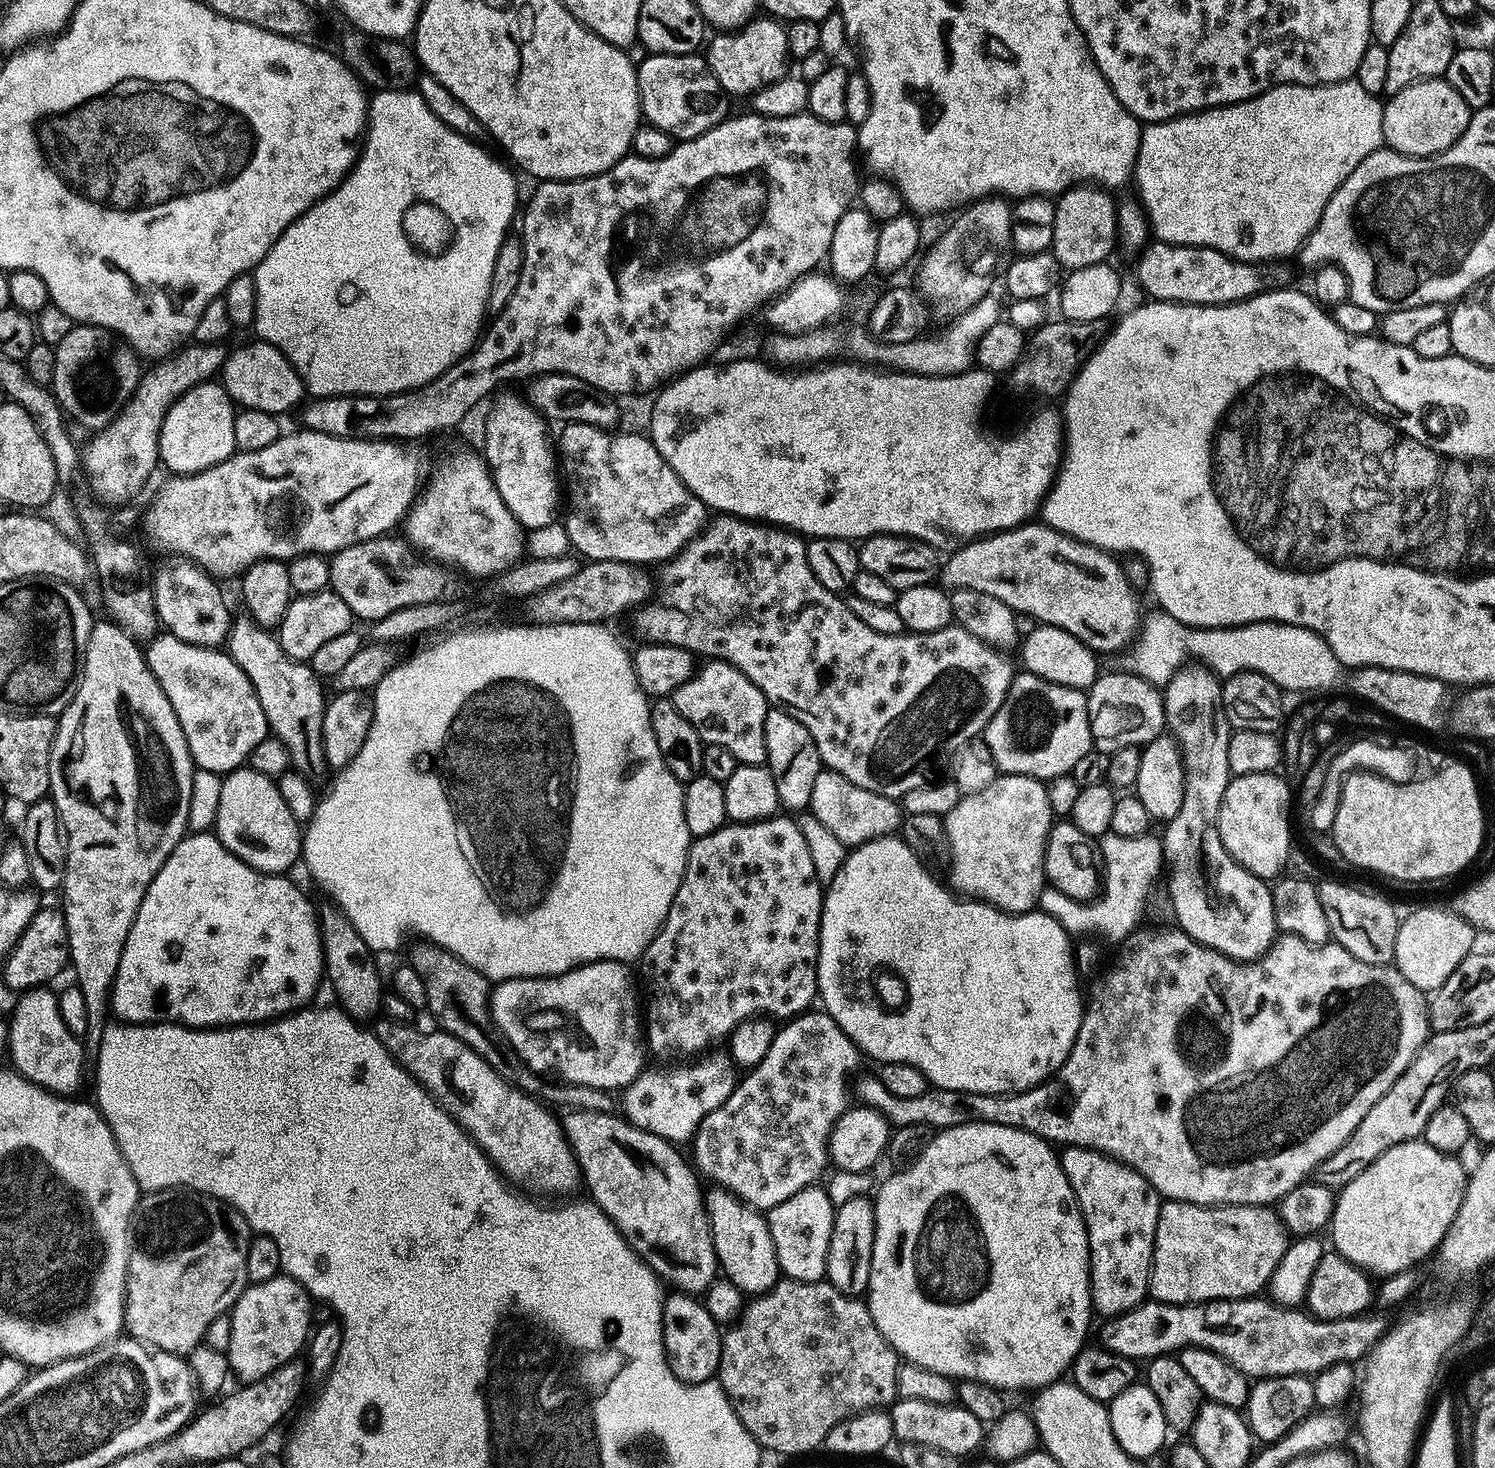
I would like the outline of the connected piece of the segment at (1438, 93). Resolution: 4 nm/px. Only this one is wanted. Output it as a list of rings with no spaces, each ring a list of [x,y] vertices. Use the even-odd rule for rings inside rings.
[[[1447,79],[1420,80],[1387,97],[1382,118],[1384,144],[1404,156],[1437,156],[1458,142],[1472,113],[1473,109],[1468,107],[1462,94],[1458,94]]]

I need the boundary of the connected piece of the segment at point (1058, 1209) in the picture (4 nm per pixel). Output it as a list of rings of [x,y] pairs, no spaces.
[[[974,1122],[973,1124],[959,1124],[953,1128],[945,1128],[937,1131],[932,1139],[928,1141],[927,1146],[922,1150],[918,1159],[911,1164],[896,1170],[888,1180],[883,1181],[875,1189],[874,1203],[876,1205],[876,1229],[874,1230],[874,1246],[872,1247],[872,1261],[870,1262],[870,1278],[868,1279],[868,1291],[866,1293],[866,1303],[870,1314],[874,1318],[874,1326],[884,1335],[884,1341],[896,1351],[897,1357],[903,1358],[907,1363],[917,1364],[926,1370],[934,1370],[934,1374],[951,1376],[957,1382],[973,1380],[989,1384],[1001,1390],[1007,1390],[1009,1393],[1016,1392],[1019,1388],[1032,1388],[1039,1390],[1048,1387],[1049,1384],[1057,1383],[1060,1376],[1071,1369],[1074,1358],[1079,1354],[1080,1349],[1085,1347],[1084,1338],[1088,1334],[1088,1323],[1094,1317],[1092,1306],[1092,1286],[1088,1275],[1088,1235],[1084,1225],[1084,1215],[1080,1212],[1080,1204],[1076,1201],[1074,1190],[1066,1178],[1066,1174],[1060,1165],[1060,1158],[1057,1149],[1049,1141],[1036,1136],[1025,1128],[1015,1128],[1014,1126],[1002,1126],[1001,1124],[987,1124],[986,1122]]]

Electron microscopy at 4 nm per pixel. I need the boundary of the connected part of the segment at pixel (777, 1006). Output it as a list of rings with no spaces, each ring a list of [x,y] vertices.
[[[783,814],[770,816],[766,820],[754,820],[751,822],[728,822],[724,827],[719,828],[716,832],[711,832],[705,836],[697,836],[689,843],[688,861],[686,862],[686,870],[682,882],[678,886],[678,894],[674,894],[674,902],[670,906],[670,910],[666,914],[664,924],[658,930],[658,934],[650,942],[650,946],[645,950],[642,957],[642,965],[644,964],[644,980],[648,983],[648,1008],[646,1004],[646,1040],[652,1043],[652,1048],[656,1052],[676,1052],[679,1048],[696,1048],[703,1040],[712,1040],[718,1036],[727,1037],[733,1033],[735,1028],[743,1022],[743,1020],[751,1017],[753,1014],[761,1012],[770,1013],[773,1017],[788,1016],[784,1018],[792,1018],[797,1014],[803,1013],[809,1007],[811,1000],[815,1001],[818,996],[818,987],[816,984],[816,967],[818,966],[818,958],[820,957],[820,915],[824,909],[824,892],[821,885],[816,881],[816,871],[814,870],[814,862],[810,862],[810,846],[806,846],[806,838],[802,838],[802,830],[799,823],[795,819],[787,820]]]

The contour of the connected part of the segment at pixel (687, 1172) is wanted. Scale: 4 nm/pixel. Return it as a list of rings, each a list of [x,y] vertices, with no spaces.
[[[572,1110],[563,1117],[564,1133],[580,1164],[583,1183],[592,1191],[597,1208],[608,1215],[612,1225],[636,1251],[636,1255],[656,1273],[665,1285],[689,1294],[704,1294],[718,1279],[716,1251],[712,1241],[712,1225],[704,1208],[704,1192],[693,1165],[680,1157],[675,1143],[635,1128],[612,1112]]]

